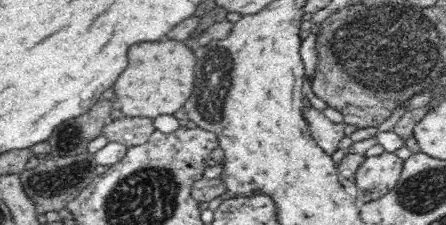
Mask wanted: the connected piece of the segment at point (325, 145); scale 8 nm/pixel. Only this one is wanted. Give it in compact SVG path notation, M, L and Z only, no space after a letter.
M308 108L306 116L312 130L312 136L322 151L330 158L334 153L338 153L342 149L340 141L345 136L343 132L345 123L333 123L322 114L322 111L314 108Z

